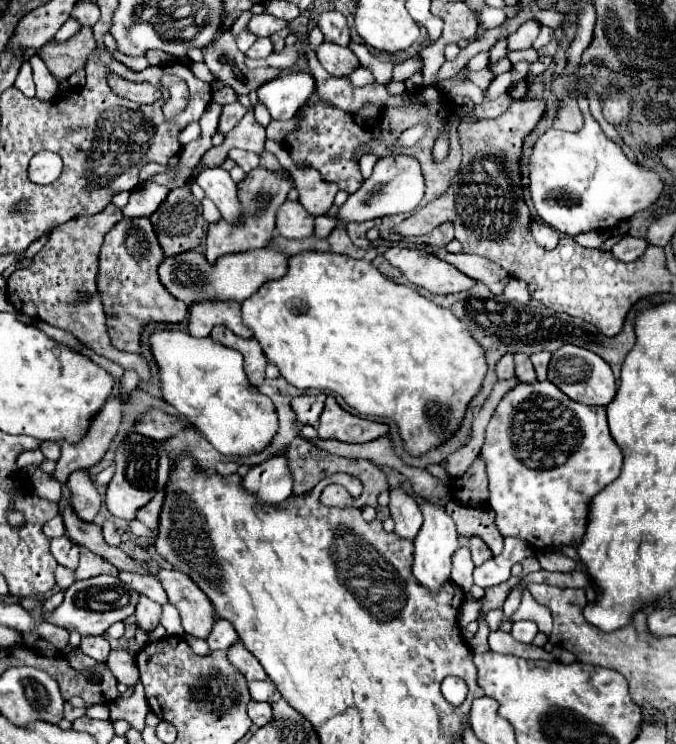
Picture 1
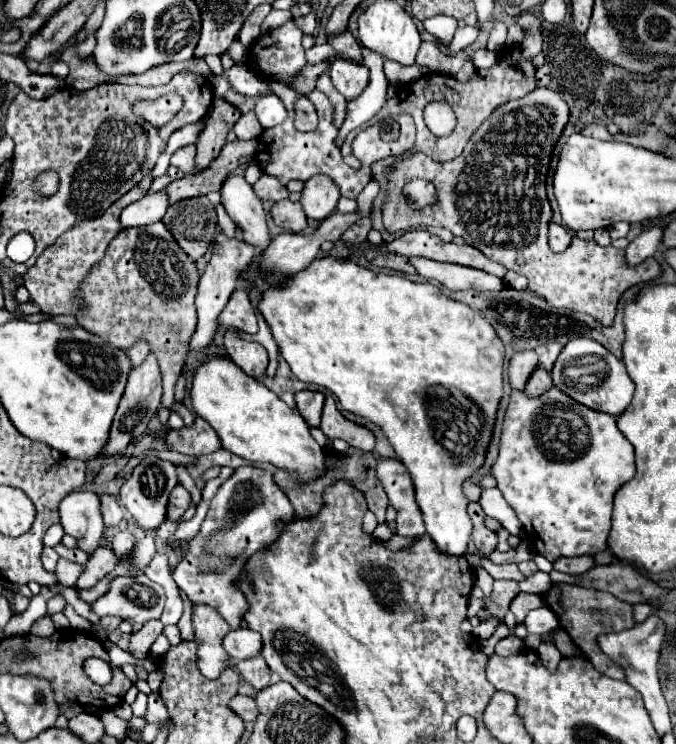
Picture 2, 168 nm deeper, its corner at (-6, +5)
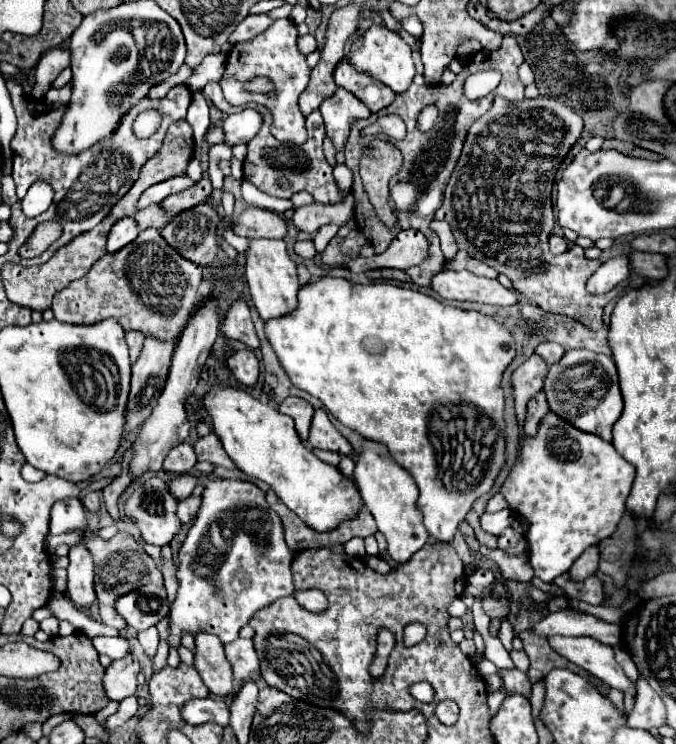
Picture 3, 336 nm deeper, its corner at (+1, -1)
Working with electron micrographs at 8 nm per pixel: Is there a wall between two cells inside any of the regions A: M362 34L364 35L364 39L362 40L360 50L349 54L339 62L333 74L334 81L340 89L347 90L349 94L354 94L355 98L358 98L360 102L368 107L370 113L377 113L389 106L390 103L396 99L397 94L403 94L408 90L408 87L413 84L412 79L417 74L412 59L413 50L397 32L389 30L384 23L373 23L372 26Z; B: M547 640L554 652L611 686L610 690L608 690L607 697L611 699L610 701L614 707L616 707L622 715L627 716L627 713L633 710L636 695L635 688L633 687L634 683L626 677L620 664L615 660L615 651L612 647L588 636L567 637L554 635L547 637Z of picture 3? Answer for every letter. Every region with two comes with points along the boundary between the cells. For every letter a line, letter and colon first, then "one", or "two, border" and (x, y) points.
A: two, border (346, 57), (358, 71), (367, 73), (379, 82), (384, 83), (396, 94)
B: two, border (611, 688), (616, 687), (624, 693), (623, 705), (627, 712)

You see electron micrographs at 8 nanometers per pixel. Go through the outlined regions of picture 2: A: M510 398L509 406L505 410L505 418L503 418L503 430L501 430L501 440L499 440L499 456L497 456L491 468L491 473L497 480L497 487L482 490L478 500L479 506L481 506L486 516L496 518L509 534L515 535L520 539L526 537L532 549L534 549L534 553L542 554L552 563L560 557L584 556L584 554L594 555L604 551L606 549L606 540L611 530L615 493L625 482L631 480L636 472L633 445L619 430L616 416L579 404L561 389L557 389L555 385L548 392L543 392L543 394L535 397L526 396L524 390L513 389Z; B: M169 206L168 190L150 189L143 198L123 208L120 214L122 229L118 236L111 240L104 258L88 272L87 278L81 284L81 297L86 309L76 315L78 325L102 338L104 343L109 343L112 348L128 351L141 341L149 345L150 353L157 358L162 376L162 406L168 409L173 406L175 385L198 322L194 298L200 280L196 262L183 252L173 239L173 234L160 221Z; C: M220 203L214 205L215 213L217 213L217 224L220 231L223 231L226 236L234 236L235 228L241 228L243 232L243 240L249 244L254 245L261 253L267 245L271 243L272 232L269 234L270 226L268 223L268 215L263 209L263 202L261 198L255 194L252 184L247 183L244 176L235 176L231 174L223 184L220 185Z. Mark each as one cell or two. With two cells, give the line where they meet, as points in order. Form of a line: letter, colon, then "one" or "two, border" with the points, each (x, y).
A: two, border (497, 487), (506, 503), (516, 515), (525, 536)
B: two, border (159, 221), (146, 225), (122, 228)
C: two, border (220, 202), (228, 215), (236, 227)

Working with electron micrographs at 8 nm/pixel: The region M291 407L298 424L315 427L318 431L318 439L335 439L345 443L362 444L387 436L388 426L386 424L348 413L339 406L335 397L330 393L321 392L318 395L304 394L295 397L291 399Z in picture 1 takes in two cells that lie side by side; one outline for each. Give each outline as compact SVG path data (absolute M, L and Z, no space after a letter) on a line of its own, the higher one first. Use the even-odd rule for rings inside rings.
M326 392L318 395L301 395L291 399L291 407L296 415L296 421L301 426L312 425L316 428L325 406Z
M327 393L316 431L318 431L318 439L362 444L386 437L388 426L370 418L348 413L339 406L333 395Z

